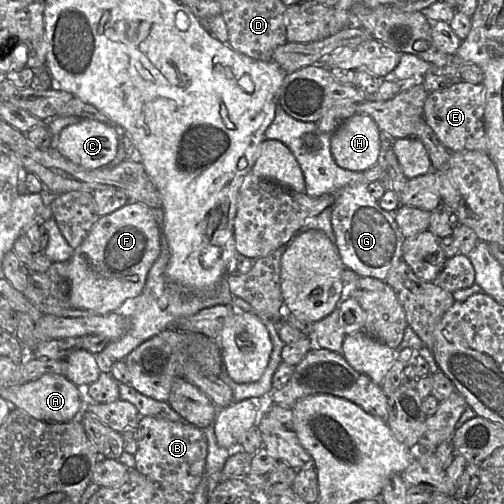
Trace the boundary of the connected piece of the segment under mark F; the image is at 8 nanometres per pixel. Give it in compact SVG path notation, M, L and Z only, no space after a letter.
M130 201L112 213L101 216L70 258L72 309L101 315L124 312L141 295L149 271L160 253L160 230L153 208Z

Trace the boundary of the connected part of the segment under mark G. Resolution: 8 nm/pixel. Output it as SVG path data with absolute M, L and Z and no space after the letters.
M278 101L275 118L265 132L265 139L278 140L292 152L303 172L306 185L305 194L307 196L318 198L324 194L335 195L336 199L332 205L331 225L335 234L335 244L345 267L351 269L360 277L374 277L384 281L389 271L402 259L402 245L405 239L394 218L394 213L382 209L378 201L370 195L367 187L369 183L367 183L364 172L345 170L336 164L331 153L332 134L320 133L319 139L322 148L316 154L307 153L303 149L303 140L309 131L321 132L317 124L309 125L309 122L301 122L289 116L281 108Z

